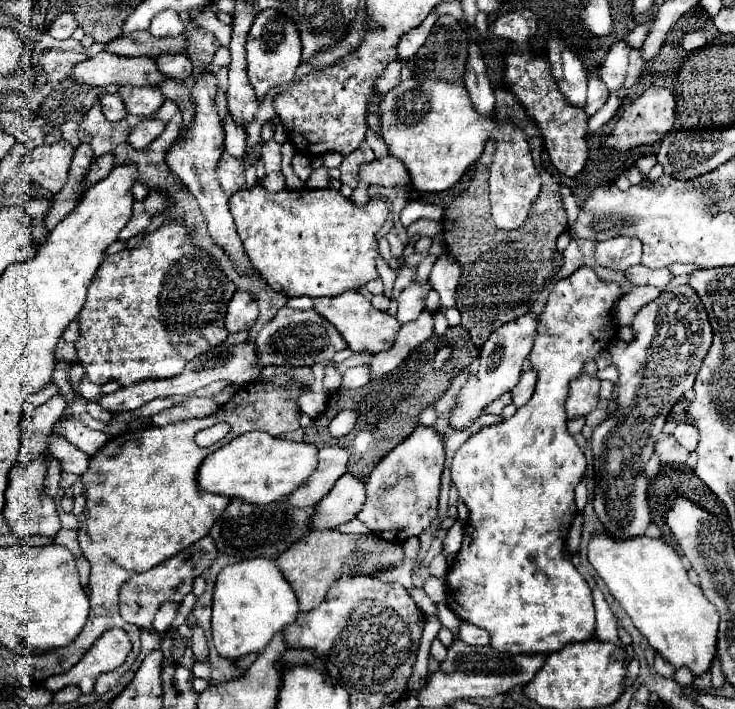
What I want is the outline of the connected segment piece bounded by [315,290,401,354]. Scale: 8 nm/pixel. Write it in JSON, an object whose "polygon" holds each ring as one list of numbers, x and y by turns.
{"polygon":[[347,290,339,296,333,298,315,298,315,310,327,318,331,324,337,326,341,336,347,340,347,346,353,352,369,352,369,354,379,354,383,350,389,350,395,344,397,332,401,324,397,318,389,316,387,312,379,312,371,306,371,302,359,294,357,290]]}

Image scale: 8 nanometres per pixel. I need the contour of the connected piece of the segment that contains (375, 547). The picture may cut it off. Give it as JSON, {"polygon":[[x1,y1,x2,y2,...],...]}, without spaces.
{"polygon":[[315,530,301,538,297,544,293,544,289,550,285,550,277,558,277,566,285,574,293,592,297,594,299,610,309,612,323,602,329,586,341,576,373,576,377,570,399,564,403,556,405,554,401,544,387,542,375,534,341,534,339,530]]}

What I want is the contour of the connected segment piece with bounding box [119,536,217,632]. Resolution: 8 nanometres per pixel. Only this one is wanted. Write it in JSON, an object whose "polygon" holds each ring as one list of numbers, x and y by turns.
{"polygon":[[210,536,201,538,199,542,195,542,191,548,175,554,173,558,169,558,167,562,161,562,159,566,141,572,141,574,133,574,133,578,129,578,127,582,123,582,121,586,121,616,125,622,129,624,137,624,143,630,151,632,155,628,151,628,153,616,159,610,159,606,163,602,175,602,181,604,183,598,191,592,193,588,193,578,197,578,203,570,207,570,213,564,217,556,217,548]]}

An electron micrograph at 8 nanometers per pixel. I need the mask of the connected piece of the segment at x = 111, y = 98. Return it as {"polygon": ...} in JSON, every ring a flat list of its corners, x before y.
{"polygon":[[103,94,101,96,101,108,103,108,103,114,107,120,123,120,127,110,125,110,125,104,121,100,119,94]]}

